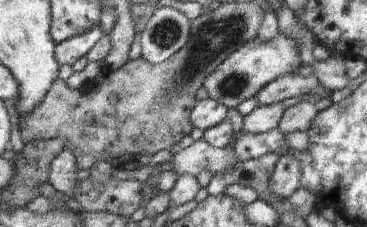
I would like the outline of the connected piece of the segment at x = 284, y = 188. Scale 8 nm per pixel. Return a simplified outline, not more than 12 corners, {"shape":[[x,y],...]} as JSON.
{"shape":[[282,155],[268,181],[271,194],[288,199],[300,188],[301,164]]}

